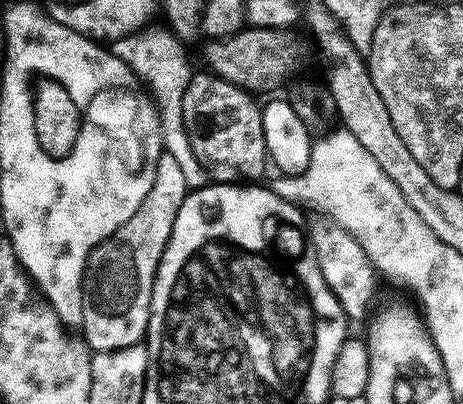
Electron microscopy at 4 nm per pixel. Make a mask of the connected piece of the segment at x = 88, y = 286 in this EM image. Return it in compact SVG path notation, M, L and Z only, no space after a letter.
M167 154L155 166L151 190L139 202L139 210L119 226L112 236L98 244L85 260L83 307L79 313L85 327L83 339L94 353L114 353L140 345L149 330L149 307L157 267L165 253L179 206L187 195L182 168Z

